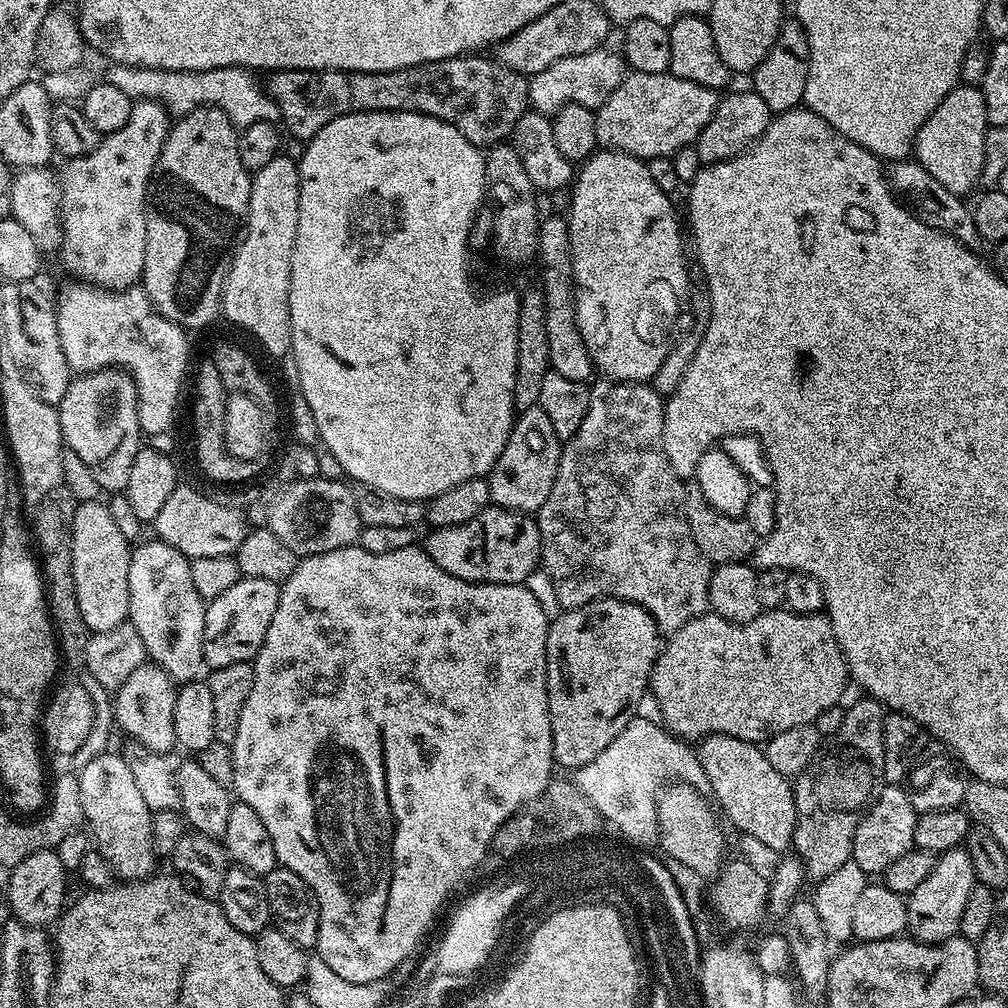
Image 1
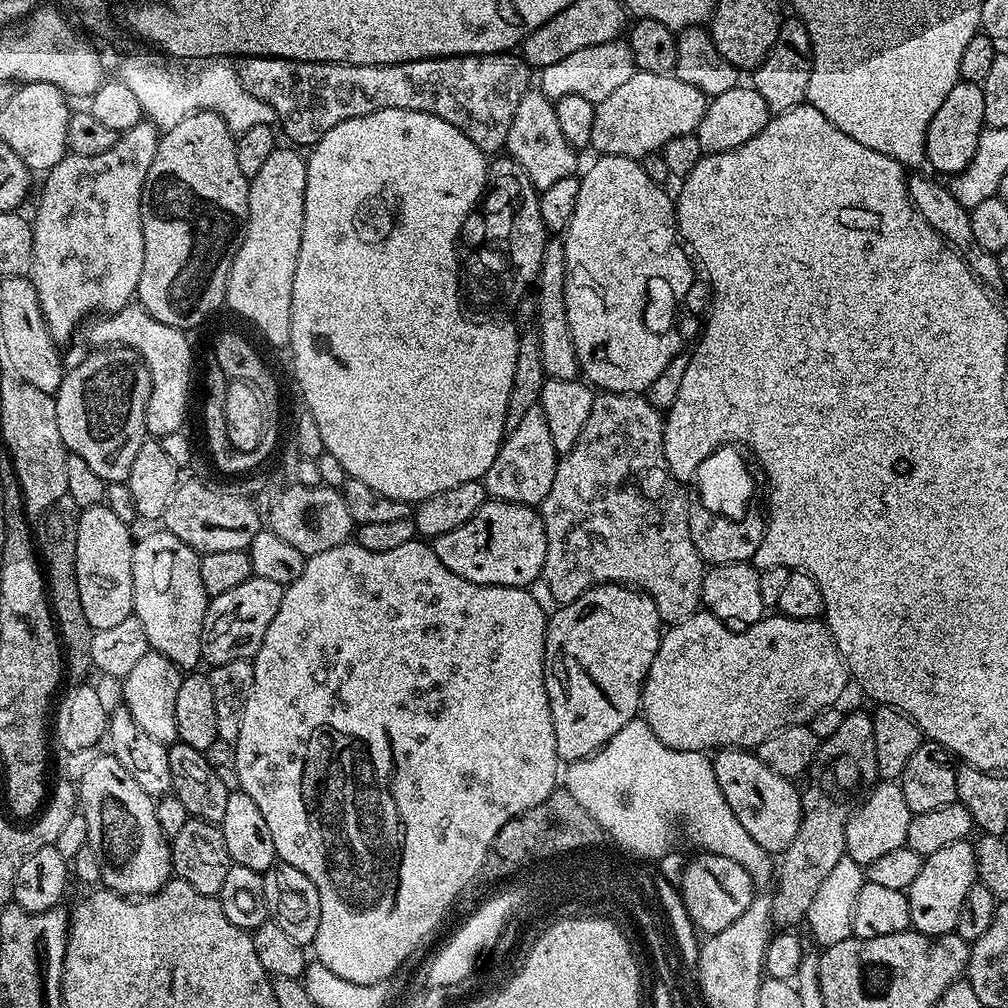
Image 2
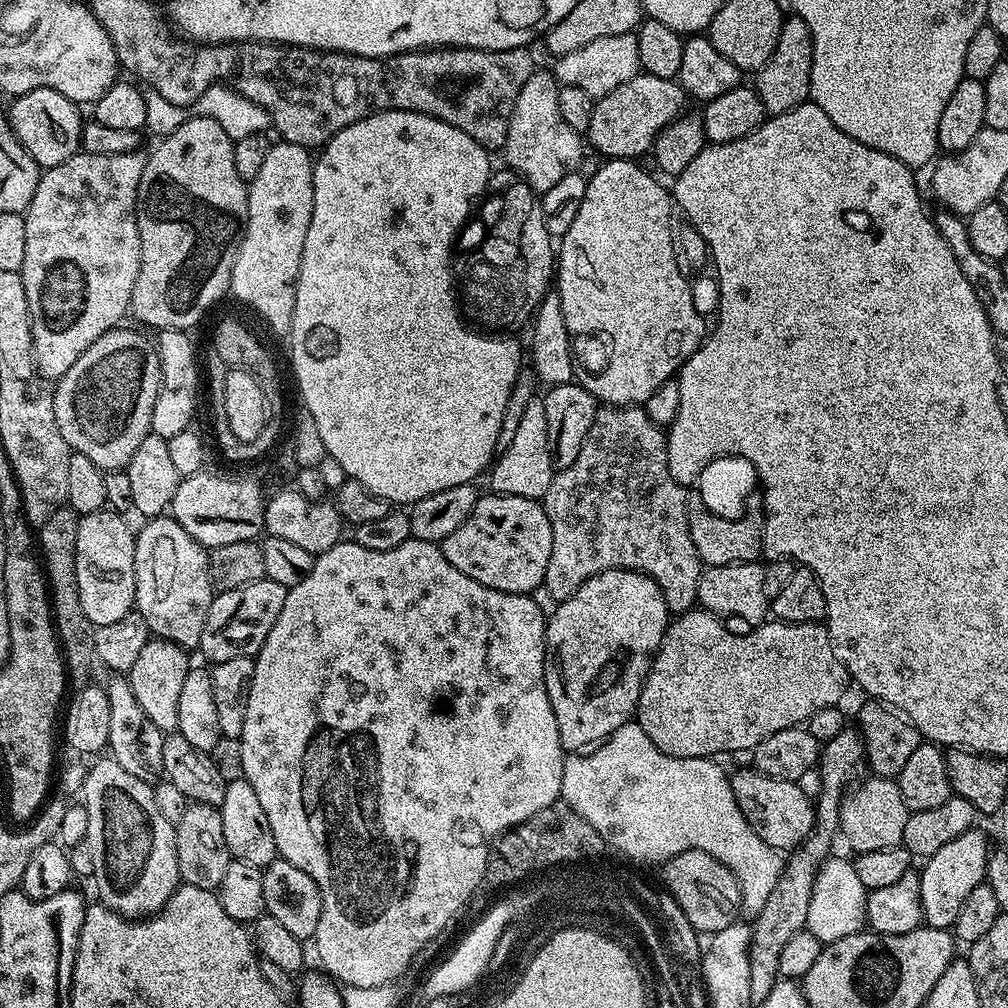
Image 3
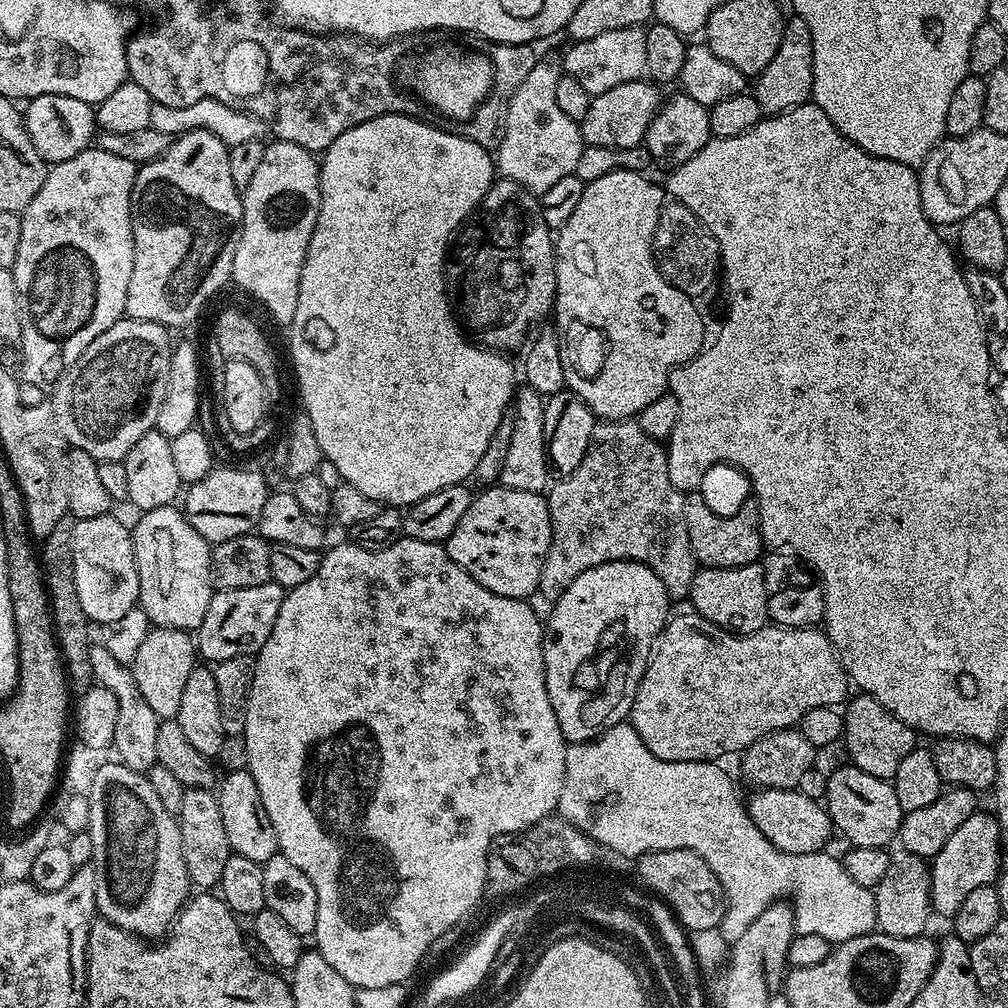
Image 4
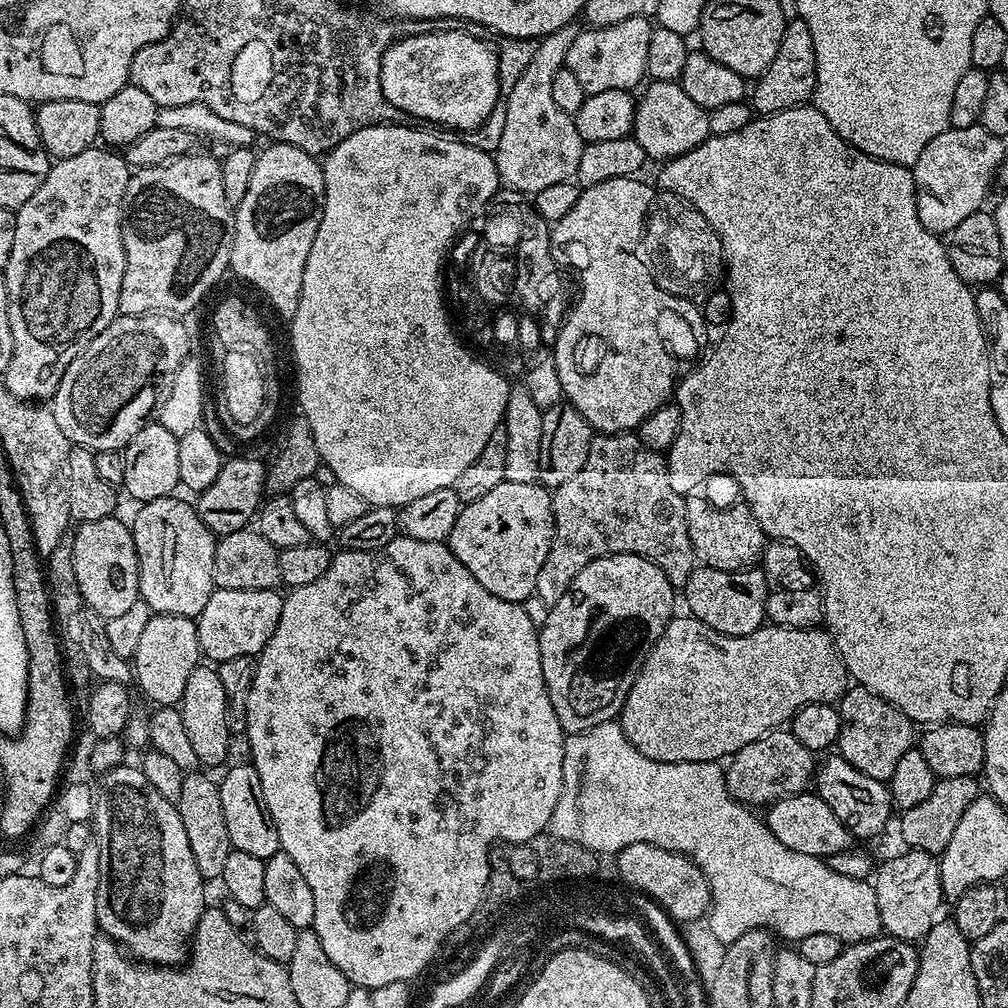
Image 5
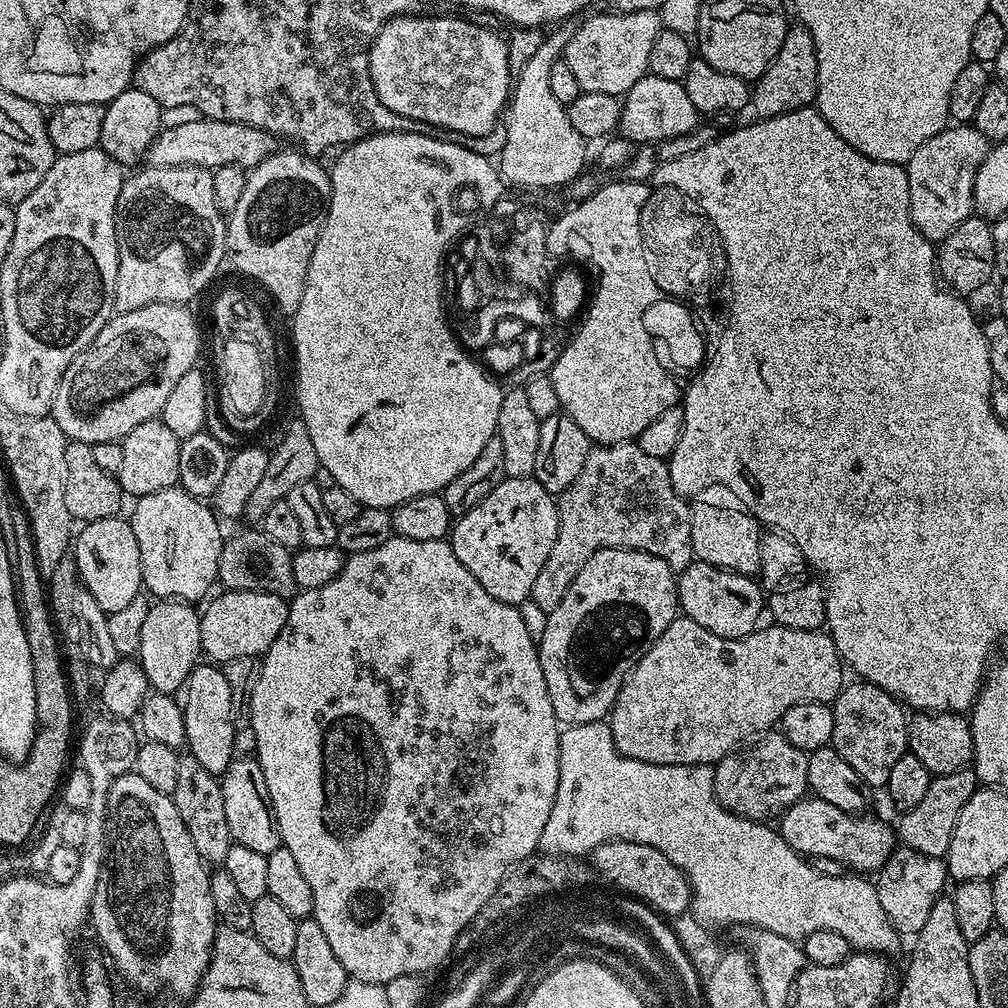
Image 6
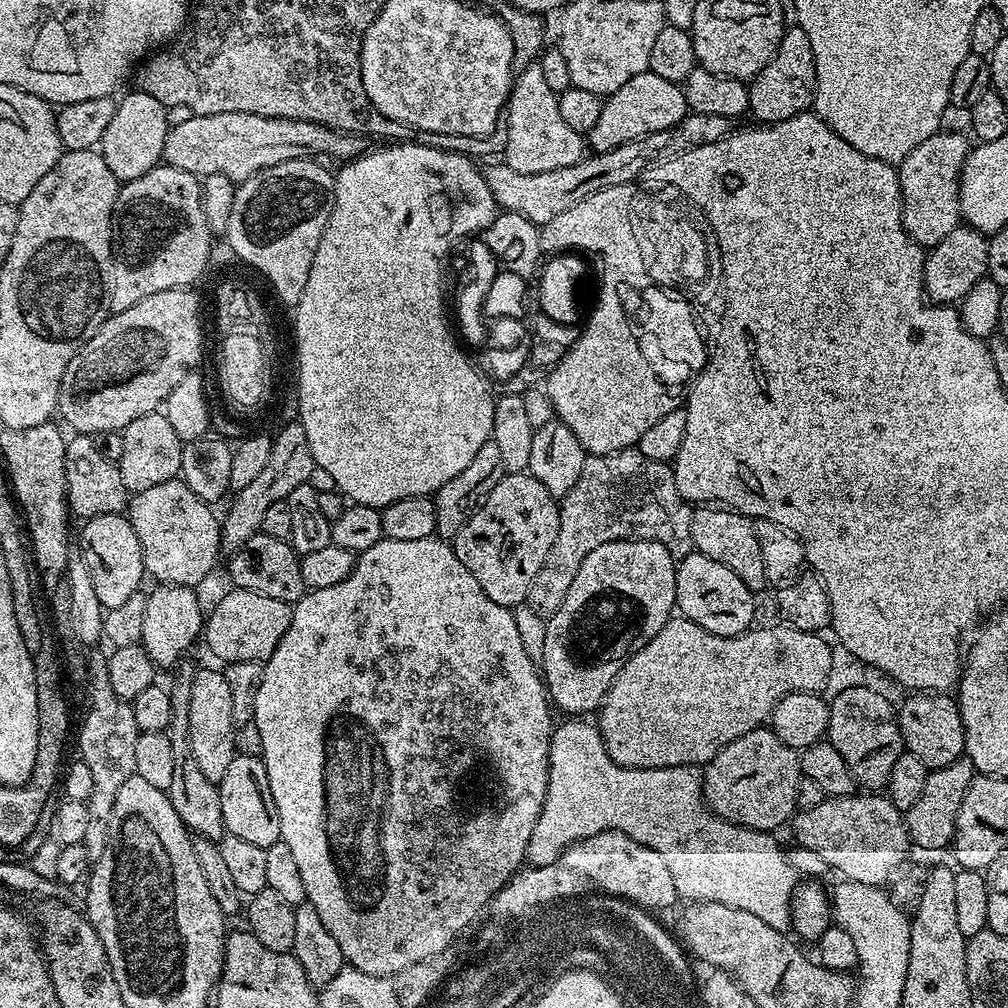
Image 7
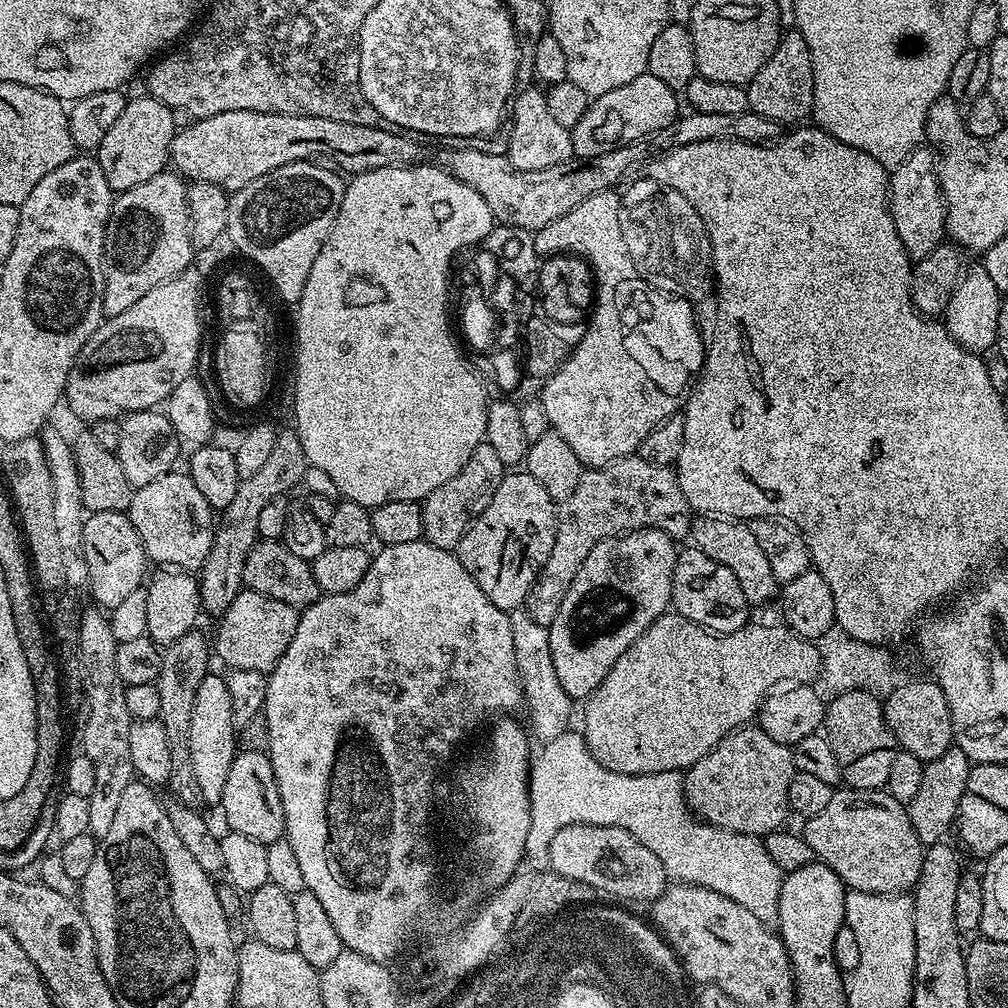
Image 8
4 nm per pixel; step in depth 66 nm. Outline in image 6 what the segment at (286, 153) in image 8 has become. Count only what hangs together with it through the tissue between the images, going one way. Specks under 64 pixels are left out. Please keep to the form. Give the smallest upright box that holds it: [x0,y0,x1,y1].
[147,118,278,170]

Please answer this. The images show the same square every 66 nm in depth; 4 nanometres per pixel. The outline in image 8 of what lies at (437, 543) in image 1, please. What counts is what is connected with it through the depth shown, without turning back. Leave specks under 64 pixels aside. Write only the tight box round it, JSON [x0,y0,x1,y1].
[458,470,558,610]

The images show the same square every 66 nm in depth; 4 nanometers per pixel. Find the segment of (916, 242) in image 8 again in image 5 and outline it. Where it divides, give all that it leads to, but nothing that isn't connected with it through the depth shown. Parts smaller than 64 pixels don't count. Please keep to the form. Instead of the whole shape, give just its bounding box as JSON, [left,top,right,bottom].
[911,122,1005,234]

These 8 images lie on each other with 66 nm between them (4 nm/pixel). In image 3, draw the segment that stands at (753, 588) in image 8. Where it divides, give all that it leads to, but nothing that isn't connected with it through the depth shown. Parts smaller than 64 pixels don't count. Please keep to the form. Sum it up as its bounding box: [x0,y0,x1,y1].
[688,490,764,566]

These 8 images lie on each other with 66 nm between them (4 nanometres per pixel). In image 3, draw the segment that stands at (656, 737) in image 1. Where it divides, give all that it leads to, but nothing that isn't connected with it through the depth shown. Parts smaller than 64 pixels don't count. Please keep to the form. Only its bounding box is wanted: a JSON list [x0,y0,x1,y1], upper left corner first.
[560,722,785,917]

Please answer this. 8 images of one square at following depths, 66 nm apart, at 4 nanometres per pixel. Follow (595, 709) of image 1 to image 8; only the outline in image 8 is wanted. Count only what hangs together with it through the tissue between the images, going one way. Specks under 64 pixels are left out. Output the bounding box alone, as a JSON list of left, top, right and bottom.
[547,528,677,701]

